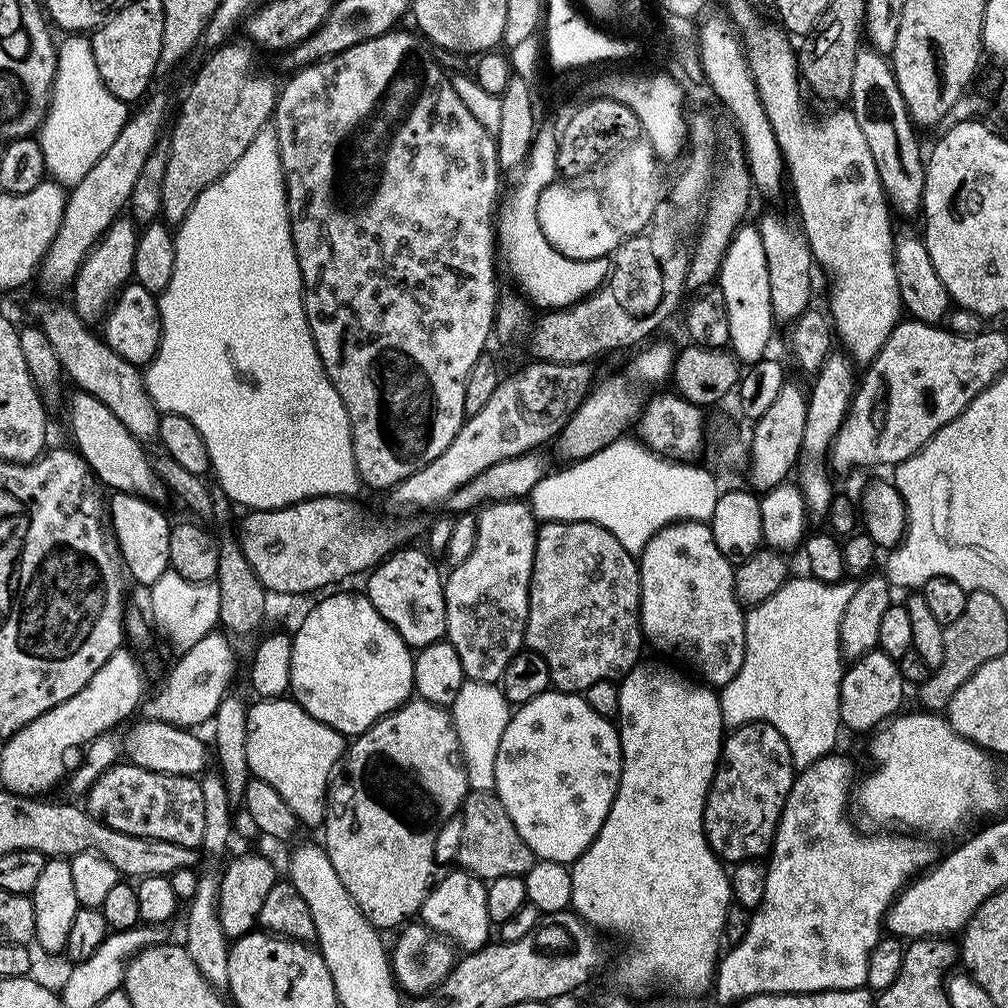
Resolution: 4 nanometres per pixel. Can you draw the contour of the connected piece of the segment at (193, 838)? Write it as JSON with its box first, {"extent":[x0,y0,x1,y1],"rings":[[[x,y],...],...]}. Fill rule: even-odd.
{"extent":[86,762,206,848],"rings":[[[117,762],[88,787],[86,799],[90,815],[97,816],[114,830],[122,830],[122,834],[160,838],[162,842],[178,842],[178,846],[200,848],[206,809],[199,779],[162,774],[131,762]]]}

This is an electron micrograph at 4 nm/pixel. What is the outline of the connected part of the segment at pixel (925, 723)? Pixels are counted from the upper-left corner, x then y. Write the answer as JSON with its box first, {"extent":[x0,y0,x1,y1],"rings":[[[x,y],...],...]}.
{"extent":[854,710,1000,838],"rings":[[[927,710],[915,711],[897,715],[871,737],[873,740],[868,752],[872,755],[873,768],[864,781],[859,781],[858,791],[854,796],[855,803],[857,800],[864,807],[865,814],[874,823],[880,824],[876,826],[901,824],[904,827],[901,829],[911,830],[928,838],[948,836],[979,816],[995,817],[1000,808],[1000,780],[996,777],[995,764],[997,761],[973,740],[958,735],[943,715]]]}

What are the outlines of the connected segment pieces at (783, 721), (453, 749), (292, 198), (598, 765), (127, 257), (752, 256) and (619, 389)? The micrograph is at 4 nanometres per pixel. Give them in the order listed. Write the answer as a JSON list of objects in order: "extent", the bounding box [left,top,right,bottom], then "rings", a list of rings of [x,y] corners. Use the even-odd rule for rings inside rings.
[{"extent":[719,576,859,770],"rings":[[[811,576],[805,578],[789,577],[778,590],[777,594],[772,594],[765,602],[753,605],[744,617],[744,625],[746,626],[746,650],[744,651],[743,664],[739,668],[738,674],[727,684],[719,693],[720,709],[722,710],[723,722],[727,729],[739,728],[744,724],[752,721],[766,721],[773,725],[783,737],[786,738],[787,745],[790,746],[791,758],[795,762],[798,770],[803,770],[812,765],[815,761],[829,755],[837,738],[838,732],[842,730],[840,723],[840,684],[843,676],[844,657],[840,650],[839,630],[843,612],[850,602],[852,595],[858,589],[859,581],[854,578],[846,578],[841,583],[824,583],[821,580],[814,579]]]},{"extent":[322,698,470,930],"rings":[[[419,698],[409,699],[407,704],[401,704],[399,708],[395,708],[389,716],[384,716],[378,721],[374,726],[370,726],[370,730],[366,730],[363,732],[361,736],[355,737],[347,745],[346,748],[346,764],[348,760],[348,781],[345,782],[344,785],[341,786],[340,789],[333,791],[331,793],[330,799],[326,804],[326,811],[324,814],[324,822],[322,825],[322,833],[324,832],[324,837],[322,837],[322,843],[324,845],[324,849],[326,850],[326,854],[330,858],[330,862],[334,862],[334,870],[338,873],[338,878],[342,878],[342,886],[346,886],[346,890],[350,894],[350,898],[354,898],[354,902],[358,906],[358,910],[362,910],[362,914],[367,918],[373,926],[377,930],[385,930],[384,928],[392,928],[395,924],[403,925],[405,922],[411,921],[413,917],[419,913],[420,908],[424,904],[424,899],[428,897],[430,889],[434,884],[434,876],[432,880],[432,863],[436,860],[436,839],[440,836],[440,827],[443,826],[444,823],[447,822],[448,819],[451,818],[452,815],[459,813],[464,806],[464,800],[467,798],[468,793],[470,791],[468,786],[468,772],[464,768],[464,756],[460,753],[460,739],[456,736],[456,728],[452,725],[452,718],[447,707],[441,706],[439,704],[431,704],[430,702],[426,702],[425,700]]]},{"extent":[274,30,502,490],"rings":[[[393,30],[384,36],[370,38],[366,42],[350,46],[330,58],[319,60],[313,64],[305,64],[303,68],[295,69],[291,73],[293,76],[285,84],[282,84],[282,87],[279,89],[274,113],[274,131],[278,138],[278,154],[282,158],[284,189],[288,195],[288,220],[292,223],[292,241],[294,242],[294,250],[296,251],[298,266],[300,267],[300,281],[304,287],[304,313],[308,319],[310,334],[314,338],[314,346],[318,350],[318,358],[322,362],[322,366],[326,370],[326,374],[330,378],[330,382],[334,386],[338,398],[342,398],[342,402],[346,406],[346,414],[350,418],[352,453],[354,454],[354,462],[356,463],[356,473],[359,474],[361,481],[365,485],[369,484],[372,488],[385,488],[385,490],[395,488],[396,485],[401,484],[406,478],[410,478],[410,474],[414,474],[418,470],[422,470],[422,466],[434,462],[434,458],[438,458],[438,454],[442,454],[446,450],[446,446],[450,446],[450,442],[454,442],[458,430],[464,425],[466,419],[464,415],[466,378],[470,374],[474,362],[478,362],[478,358],[485,355],[487,348],[484,347],[488,344],[488,335],[490,337],[493,335],[498,307],[498,295],[496,296],[496,264],[498,268],[496,219],[498,216],[498,199],[496,200],[496,195],[500,192],[502,169],[500,167],[497,137],[487,132],[485,126],[482,126],[481,122],[478,122],[477,118],[474,118],[470,114],[465,103],[455,94],[454,87],[449,80],[449,73],[444,73],[440,69],[439,62],[428,53],[429,45],[415,31],[412,31],[413,33],[400,31]]]},{"extent":[494,690,624,865],"rings":[[[549,690],[543,692],[538,698],[519,705],[509,715],[508,725],[502,734],[502,742],[498,742],[498,758],[494,762],[494,782],[496,783],[494,791],[502,802],[502,806],[506,806],[506,814],[510,814],[510,822],[514,822],[518,834],[522,834],[522,842],[526,842],[526,846],[530,846],[530,850],[535,856],[541,860],[571,865],[587,850],[590,842],[594,842],[598,830],[602,830],[602,822],[606,822],[606,814],[610,814],[610,806],[616,797],[623,769],[624,755],[622,754],[617,725],[607,716],[594,714],[594,710],[590,710],[590,706],[585,702],[583,695]]]},{"extent":[71,218,138,322],"rings":[[[117,218],[100,236],[90,254],[76,271],[76,279],[71,281],[72,288],[71,307],[85,322],[99,321],[107,313],[111,303],[116,298],[116,293],[133,279],[134,250],[138,225],[131,218]],[[125,219],[125,220],[124,220]]]},{"extent":[718,226,774,362],"rings":[[[741,226],[734,234],[722,258],[718,286],[726,298],[726,314],[730,318],[731,351],[741,362],[765,359],[768,343],[772,340],[774,317],[770,306],[770,273],[766,270],[766,250],[762,250],[759,227]]]},{"extent":[555,344,676,465],"rings":[[[652,344],[649,348],[641,347],[636,357],[628,364],[628,376],[604,376],[595,381],[588,389],[584,401],[578,406],[578,410],[566,422],[566,426],[555,437],[556,456],[561,461],[561,465],[576,464],[580,460],[590,458],[598,454],[598,450],[606,450],[615,440],[621,439],[628,427],[635,425],[640,419],[640,413],[644,411],[646,403],[645,393],[640,393],[640,384],[660,384],[669,379],[672,374],[672,364],[676,361],[676,352],[668,344]]]}]

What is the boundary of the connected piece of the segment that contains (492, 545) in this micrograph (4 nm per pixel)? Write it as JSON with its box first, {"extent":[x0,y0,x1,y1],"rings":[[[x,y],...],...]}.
{"extent":[444,499,538,685],"rings":[[[523,499],[494,500],[479,509],[475,517],[476,537],[466,562],[455,565],[444,580],[446,598],[446,639],[458,650],[467,679],[499,685],[510,658],[525,647],[524,631],[528,625],[528,591],[534,566],[534,546],[538,521]]]}

